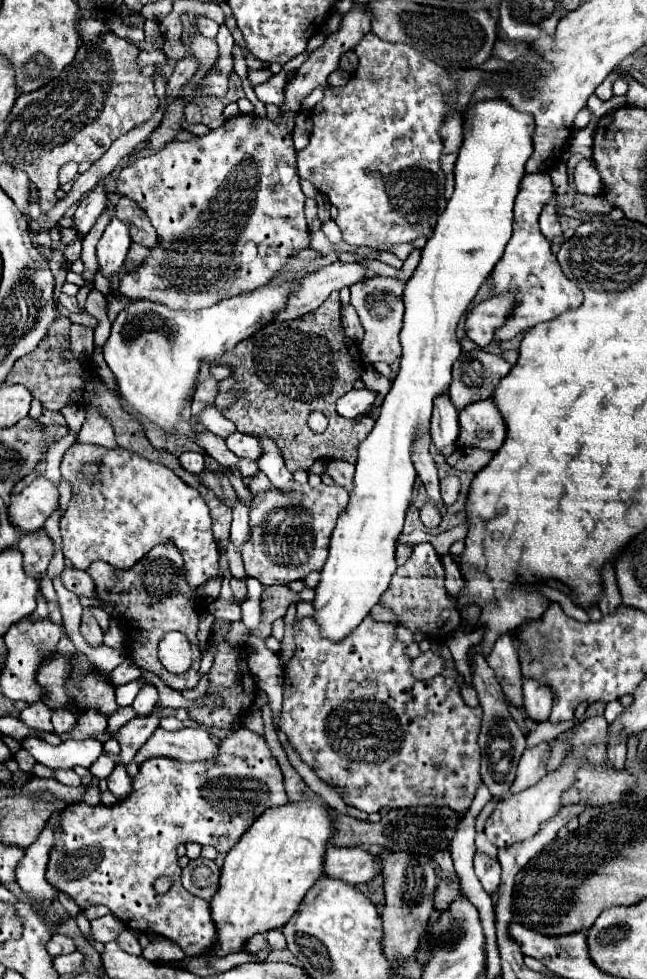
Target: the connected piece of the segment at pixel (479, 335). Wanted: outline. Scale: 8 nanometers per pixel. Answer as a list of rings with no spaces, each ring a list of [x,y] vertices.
[[[505,292],[501,296],[489,298],[481,304],[477,304],[465,320],[465,332],[467,338],[475,340],[479,348],[485,348],[493,342],[495,330],[507,320],[513,304],[515,304],[515,292]]]

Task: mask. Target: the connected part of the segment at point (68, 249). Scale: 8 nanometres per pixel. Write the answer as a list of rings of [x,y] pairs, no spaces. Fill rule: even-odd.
[[[79,240],[71,242],[69,246],[65,246],[65,250],[63,250],[63,256],[65,256],[65,262],[67,262],[67,266],[71,266],[75,260],[79,260],[79,254],[81,254],[81,242],[79,242]]]

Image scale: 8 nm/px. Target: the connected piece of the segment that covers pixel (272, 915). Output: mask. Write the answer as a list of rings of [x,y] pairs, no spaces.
[[[303,800],[263,812],[227,852],[223,862],[219,890],[209,902],[217,928],[217,944],[215,952],[207,956],[223,958],[233,952],[243,952],[255,934],[265,934],[287,924],[307,890],[323,876],[323,854],[331,834],[331,816],[319,800]]]

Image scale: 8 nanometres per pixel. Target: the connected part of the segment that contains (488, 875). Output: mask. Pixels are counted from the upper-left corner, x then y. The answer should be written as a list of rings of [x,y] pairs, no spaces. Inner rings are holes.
[[[475,852],[475,874],[481,880],[483,888],[493,894],[493,890],[499,886],[501,882],[501,868],[499,868],[499,860],[493,856],[487,856],[483,852]]]

